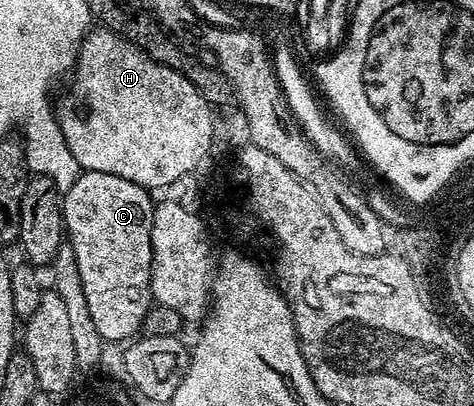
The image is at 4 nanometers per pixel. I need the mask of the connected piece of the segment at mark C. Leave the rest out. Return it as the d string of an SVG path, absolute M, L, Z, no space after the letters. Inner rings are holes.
M85 170L78 176L78 180L74 180L69 190L63 191L62 209L66 242L73 248L82 292L85 293L86 303L89 304L90 319L105 343L120 342L128 337L131 339L148 314L148 306L150 307L152 302L150 228L153 205L154 198L149 191L130 180L122 180L122 176L110 176L106 172Z

